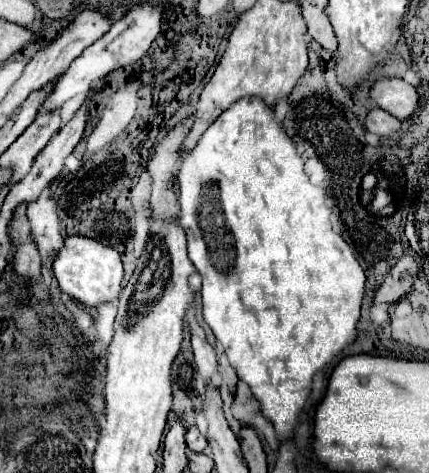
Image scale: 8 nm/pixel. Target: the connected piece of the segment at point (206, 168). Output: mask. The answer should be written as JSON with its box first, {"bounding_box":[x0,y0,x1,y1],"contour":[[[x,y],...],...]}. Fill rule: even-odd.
{"bounding_box":[176,98,366,440],"contour":[[[242,98],[242,100],[234,102],[228,110],[224,110],[208,126],[208,130],[202,134],[200,142],[182,156],[180,170],[178,170],[176,178],[178,178],[178,194],[180,194],[180,206],[182,206],[180,226],[184,228],[184,232],[188,236],[188,256],[190,256],[192,264],[196,266],[198,274],[202,276],[204,320],[212,328],[216,340],[224,346],[226,356],[228,356],[230,364],[236,368],[240,380],[244,380],[250,386],[252,394],[260,402],[262,414],[268,420],[272,420],[278,438],[284,440],[292,432],[292,428],[296,424],[296,416],[302,410],[302,406],[310,394],[312,376],[320,368],[324,368],[348,342],[352,342],[356,338],[356,322],[360,318],[360,304],[362,304],[364,282],[366,282],[364,270],[358,264],[358,260],[354,258],[354,254],[352,254],[350,246],[344,242],[344,238],[338,236],[336,232],[332,232],[330,208],[326,206],[324,188],[314,186],[310,182],[308,174],[304,172],[304,160],[296,152],[294,142],[284,132],[282,124],[276,120],[272,106],[262,102],[262,98]]]}

